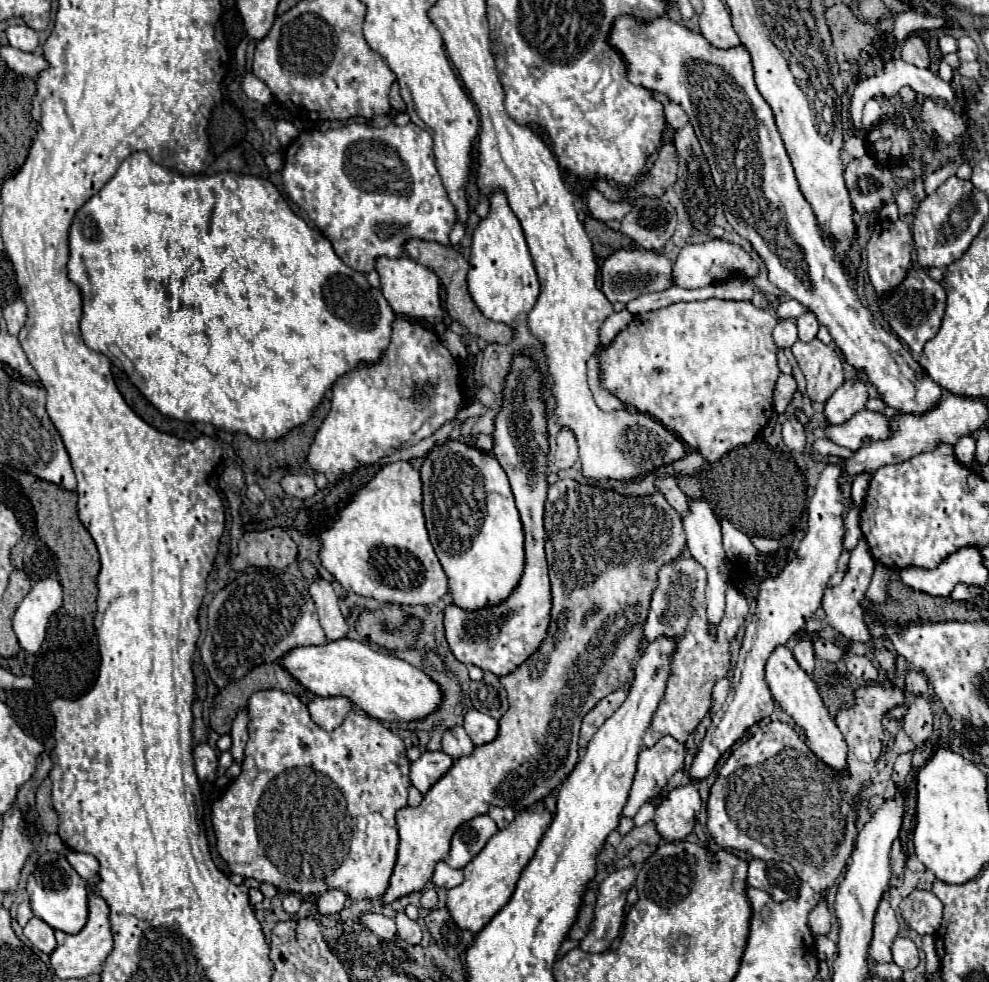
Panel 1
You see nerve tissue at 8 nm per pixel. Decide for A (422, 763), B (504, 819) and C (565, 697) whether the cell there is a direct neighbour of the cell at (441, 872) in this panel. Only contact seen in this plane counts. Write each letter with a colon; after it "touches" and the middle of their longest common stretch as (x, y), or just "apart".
A: apart
B: apart
C: touches (435, 866)

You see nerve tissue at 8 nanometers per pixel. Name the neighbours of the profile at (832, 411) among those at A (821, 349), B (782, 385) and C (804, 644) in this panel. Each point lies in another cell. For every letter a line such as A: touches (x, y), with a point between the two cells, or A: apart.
A: touches (834, 391)
B: apart
C: apart

